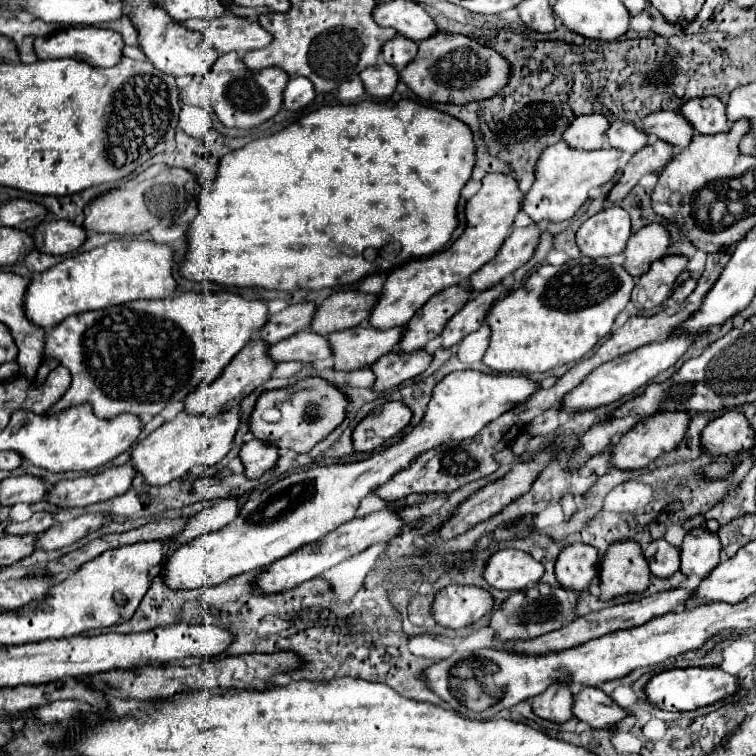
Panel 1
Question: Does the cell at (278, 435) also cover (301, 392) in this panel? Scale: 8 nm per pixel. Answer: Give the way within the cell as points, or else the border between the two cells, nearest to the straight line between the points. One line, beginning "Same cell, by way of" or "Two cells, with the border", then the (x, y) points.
Same cell, by way of (287, 425)

